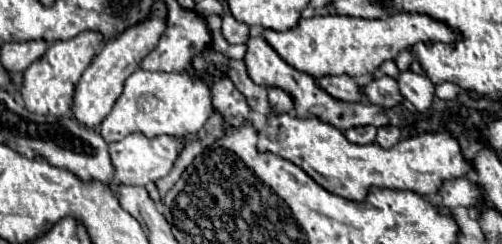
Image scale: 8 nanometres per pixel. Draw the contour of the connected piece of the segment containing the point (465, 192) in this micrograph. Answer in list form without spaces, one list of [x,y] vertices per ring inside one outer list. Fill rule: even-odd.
[[[454,178],[446,180],[442,188],[438,190],[438,196],[442,198],[442,204],[446,208],[458,208],[458,206],[474,206],[478,198],[482,196],[482,188],[476,186],[470,178]]]

